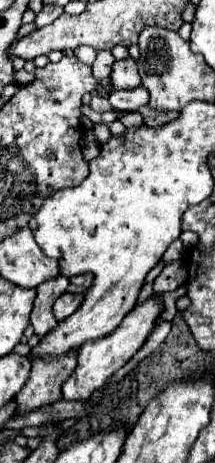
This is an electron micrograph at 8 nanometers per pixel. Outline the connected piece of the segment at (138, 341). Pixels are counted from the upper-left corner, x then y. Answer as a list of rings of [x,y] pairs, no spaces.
[[[150,297],[148,301],[144,301],[142,305],[136,305],[134,311],[130,311],[124,321],[120,323],[120,327],[116,327],[116,331],[112,331],[112,335],[104,337],[104,339],[96,339],[92,343],[84,343],[84,347],[78,349],[78,365],[72,371],[72,375],[66,379],[66,383],[62,385],[62,395],[66,401],[86,401],[92,397],[92,393],[96,389],[102,389],[104,383],[118,371],[122,369],[132,357],[134,353],[144,345],[146,337],[152,331],[154,321],[160,317],[162,311],[162,303],[156,297]]]

